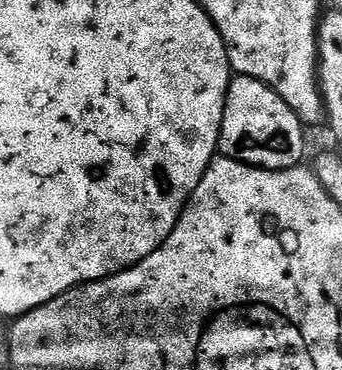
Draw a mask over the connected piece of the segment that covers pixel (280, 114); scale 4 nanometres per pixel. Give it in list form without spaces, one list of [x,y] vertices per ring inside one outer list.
[[[236,75],[227,88],[225,98],[225,114],[219,131],[218,151],[230,160],[242,164],[251,164],[255,168],[268,168],[276,172],[282,168],[293,168],[304,163],[303,160],[303,131],[305,125],[293,114],[288,104],[276,94],[265,82],[257,82],[248,76]]]

